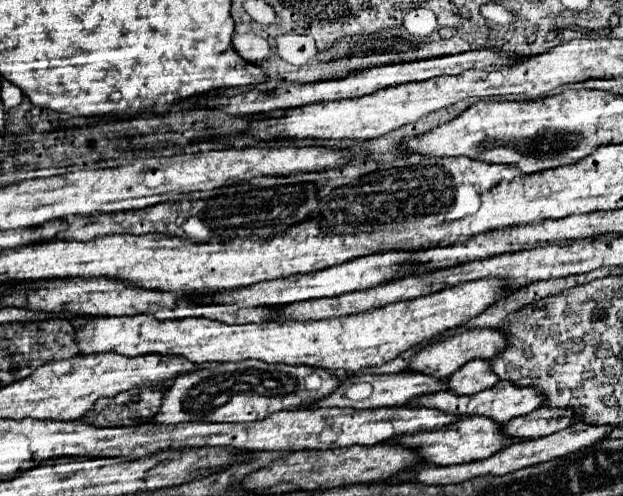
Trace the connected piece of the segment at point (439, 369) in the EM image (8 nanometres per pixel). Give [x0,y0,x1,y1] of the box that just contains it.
[409,329,507,379]

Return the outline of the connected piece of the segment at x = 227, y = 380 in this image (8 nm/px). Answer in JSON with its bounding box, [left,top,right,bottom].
[151,359,343,425]

